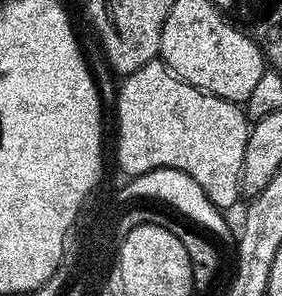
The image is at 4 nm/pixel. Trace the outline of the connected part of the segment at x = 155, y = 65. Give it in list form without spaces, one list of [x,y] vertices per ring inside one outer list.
[[[157,59],[146,63],[146,67],[138,67],[138,71],[127,74],[120,85],[120,94],[116,97],[116,161],[120,164],[120,169],[125,175],[135,175],[154,171],[156,168],[176,168],[178,171],[190,175],[198,183],[199,187],[205,191],[210,200],[221,211],[229,211],[236,205],[236,200],[242,197],[240,188],[240,176],[242,175],[242,159],[246,159],[246,143],[248,142],[248,131],[250,128],[249,118],[245,110],[237,102],[227,101],[221,97],[215,97],[209,93],[203,93],[201,89],[196,89],[193,85],[188,85],[181,77],[177,77],[163,60]]]

